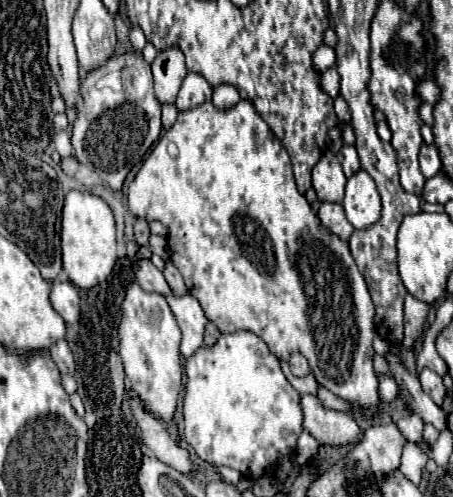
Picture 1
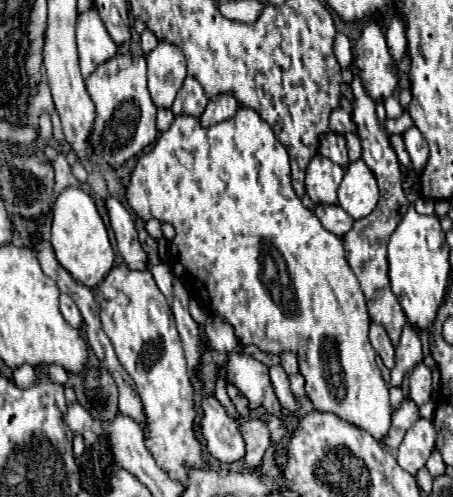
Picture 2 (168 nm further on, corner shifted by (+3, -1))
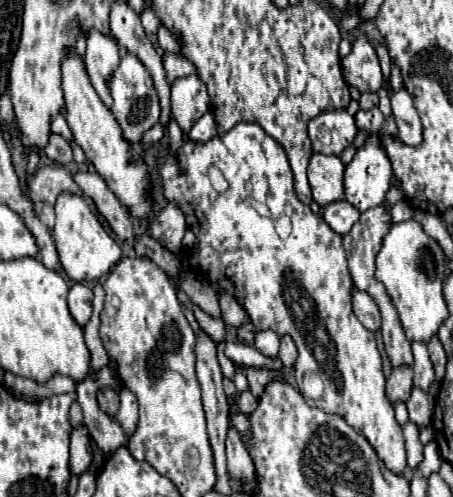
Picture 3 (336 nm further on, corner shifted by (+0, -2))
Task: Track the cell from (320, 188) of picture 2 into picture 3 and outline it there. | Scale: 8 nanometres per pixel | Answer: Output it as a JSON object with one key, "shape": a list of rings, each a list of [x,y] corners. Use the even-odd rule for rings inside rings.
{"shape":[[[313,154],[309,162],[309,186],[313,200],[323,208],[343,198],[343,162],[337,156]]]}

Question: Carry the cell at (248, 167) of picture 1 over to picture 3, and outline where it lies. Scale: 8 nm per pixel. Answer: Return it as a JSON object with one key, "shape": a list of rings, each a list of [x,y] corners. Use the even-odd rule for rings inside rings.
{"shape":[[[239,122],[229,132],[213,136],[209,142],[195,142],[185,134],[177,154],[171,152],[171,146],[159,154],[157,172],[161,176],[163,196],[167,202],[175,202],[181,208],[189,230],[197,238],[197,244],[185,252],[185,268],[201,270],[199,274],[207,278],[217,294],[229,292],[237,298],[251,316],[257,332],[271,328],[281,338],[285,334],[291,336],[299,350],[295,378],[301,394],[305,396],[303,376],[307,372],[315,372],[323,380],[323,394],[307,402],[325,412],[343,416],[347,424],[369,440],[389,470],[403,474],[407,468],[403,432],[395,420],[393,404],[385,394],[385,376],[375,334],[355,318],[351,308],[353,280],[347,268],[343,238],[295,196],[293,172],[283,146],[267,136],[259,124]]]}

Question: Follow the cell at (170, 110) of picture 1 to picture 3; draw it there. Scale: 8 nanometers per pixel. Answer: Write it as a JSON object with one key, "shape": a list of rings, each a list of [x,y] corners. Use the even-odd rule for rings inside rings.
{"shape":[[[157,122],[157,124],[155,124],[155,126],[153,126],[145,136],[143,136],[143,144],[145,144],[145,146],[153,146],[153,144],[161,142],[163,134],[165,134],[165,126]]]}

